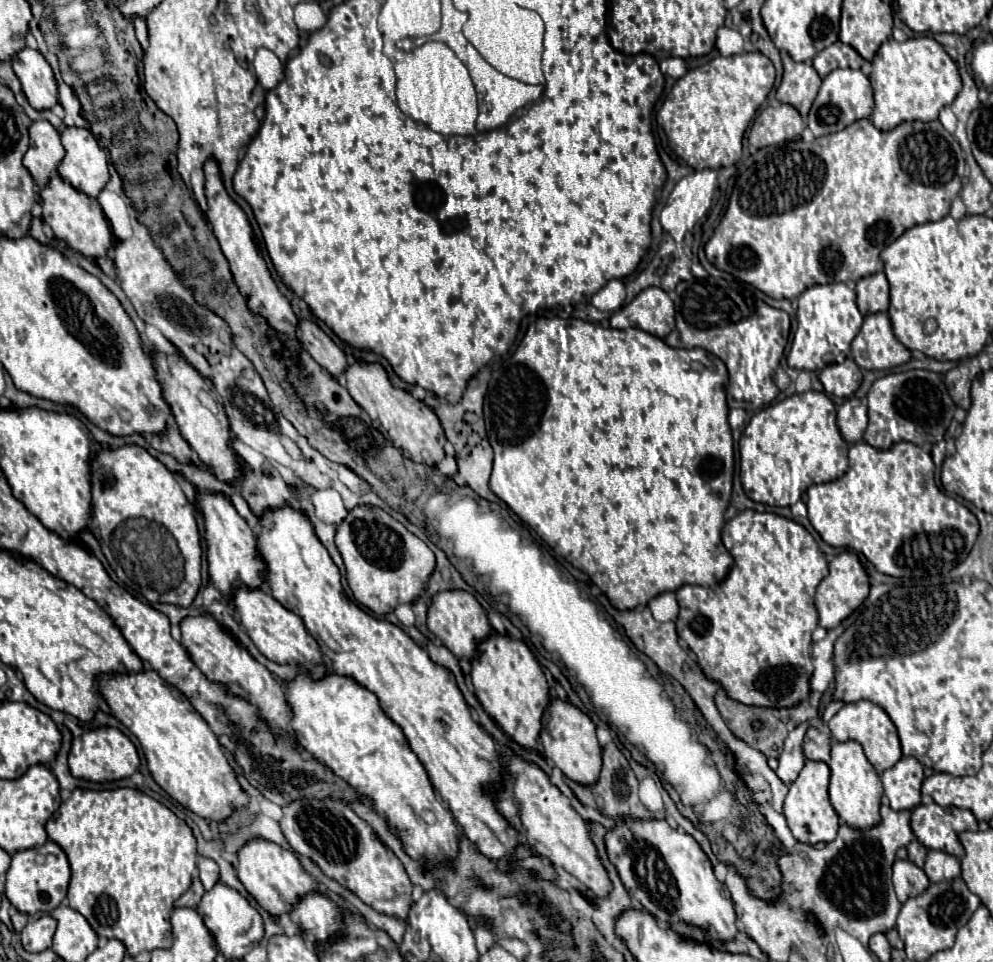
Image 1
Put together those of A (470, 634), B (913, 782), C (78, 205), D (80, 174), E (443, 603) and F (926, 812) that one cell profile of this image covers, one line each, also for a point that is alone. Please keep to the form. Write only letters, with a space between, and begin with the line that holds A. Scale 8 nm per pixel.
A E
B
C
D
F

